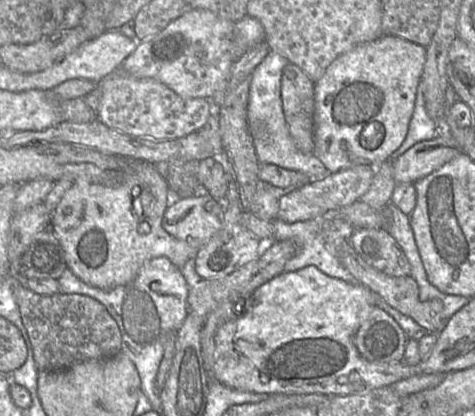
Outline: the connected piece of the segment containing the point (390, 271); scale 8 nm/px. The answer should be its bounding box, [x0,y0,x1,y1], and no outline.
[350,227,410,277]

